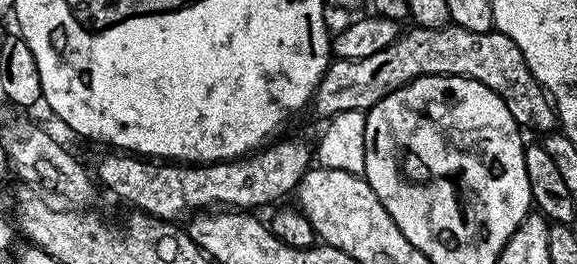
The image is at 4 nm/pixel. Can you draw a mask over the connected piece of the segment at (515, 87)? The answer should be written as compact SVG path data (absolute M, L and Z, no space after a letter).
M411 26L411 29L404 31L392 44L385 46L385 50L377 50L377 54L369 54L369 58L360 60L332 59L328 64L321 82L317 86L314 96L311 97L310 111L317 115L330 118L339 115L341 112L363 112L372 108L381 98L393 94L397 89L403 88L409 82L413 82L422 76L464 76L470 80L481 82L481 86L489 86L505 106L509 106L509 114L518 122L520 129L532 128L538 134L550 134L556 131L557 117L555 106L551 97L543 91L542 86L533 78L517 42L509 38L505 33L498 30L490 32L474 32L448 26L445 28L421 28Z

